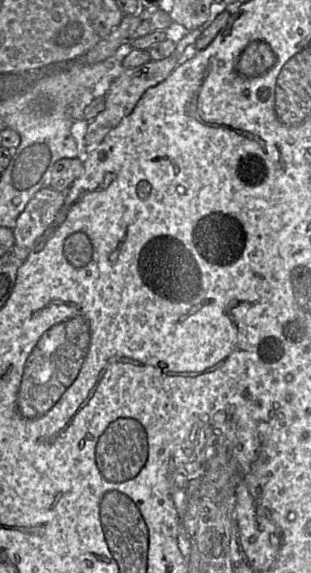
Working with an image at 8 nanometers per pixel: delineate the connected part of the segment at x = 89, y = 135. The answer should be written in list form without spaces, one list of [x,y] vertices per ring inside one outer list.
[[[174,55],[163,60],[150,60],[149,62],[134,68],[122,69],[112,80],[108,91],[104,97],[104,109],[87,124],[85,142],[87,150],[98,146],[105,136],[115,128],[123,118],[128,116],[142,95],[149,88],[154,87],[164,81],[178,66],[178,61]]]

